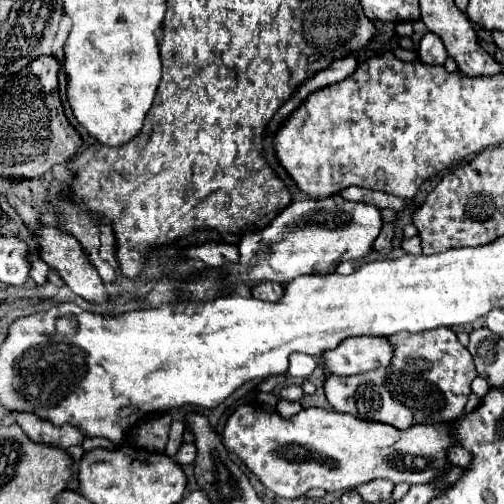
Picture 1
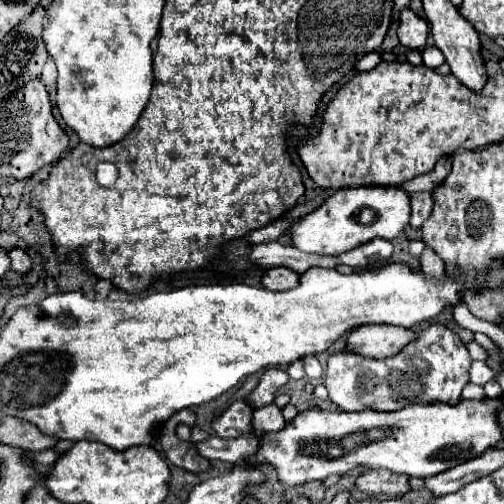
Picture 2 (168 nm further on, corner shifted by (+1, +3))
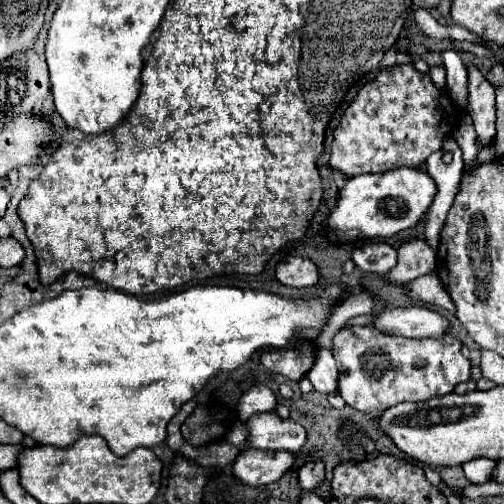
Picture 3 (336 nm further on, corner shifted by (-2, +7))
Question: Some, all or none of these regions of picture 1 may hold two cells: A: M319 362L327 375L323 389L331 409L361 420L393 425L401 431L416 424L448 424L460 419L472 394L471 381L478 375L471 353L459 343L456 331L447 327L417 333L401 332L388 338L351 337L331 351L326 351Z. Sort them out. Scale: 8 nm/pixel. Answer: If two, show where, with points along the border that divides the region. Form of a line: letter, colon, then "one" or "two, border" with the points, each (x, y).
A: two, border (387, 338), (392, 354), (386, 366), (352, 375), (327, 375)

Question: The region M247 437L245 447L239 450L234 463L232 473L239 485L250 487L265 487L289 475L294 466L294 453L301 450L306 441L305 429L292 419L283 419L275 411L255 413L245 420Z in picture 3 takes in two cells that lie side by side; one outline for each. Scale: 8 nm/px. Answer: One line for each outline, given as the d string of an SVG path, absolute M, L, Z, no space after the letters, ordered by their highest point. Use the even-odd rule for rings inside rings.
M275 411L255 413L245 420L247 437L244 450L301 450L306 441L305 429L292 419L283 419Z
M243 449L232 463L232 473L239 485L265 487L289 475L294 462L294 454L290 451Z

